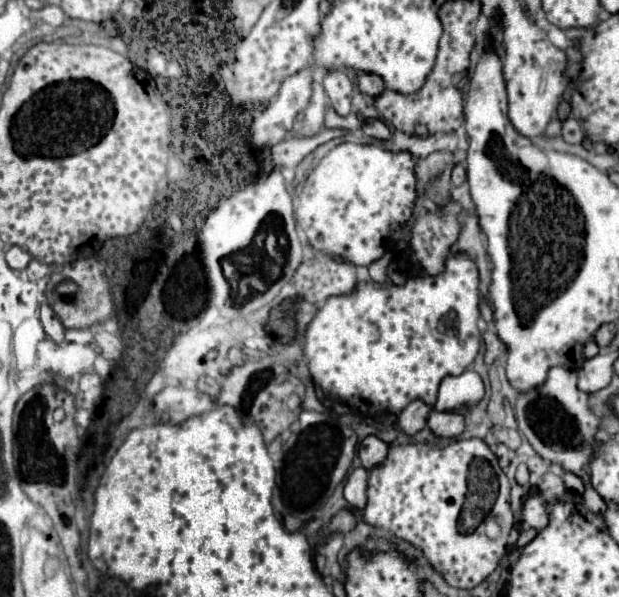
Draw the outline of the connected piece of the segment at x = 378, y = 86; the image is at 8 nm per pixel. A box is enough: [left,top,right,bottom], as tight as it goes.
[359,73,385,97]

